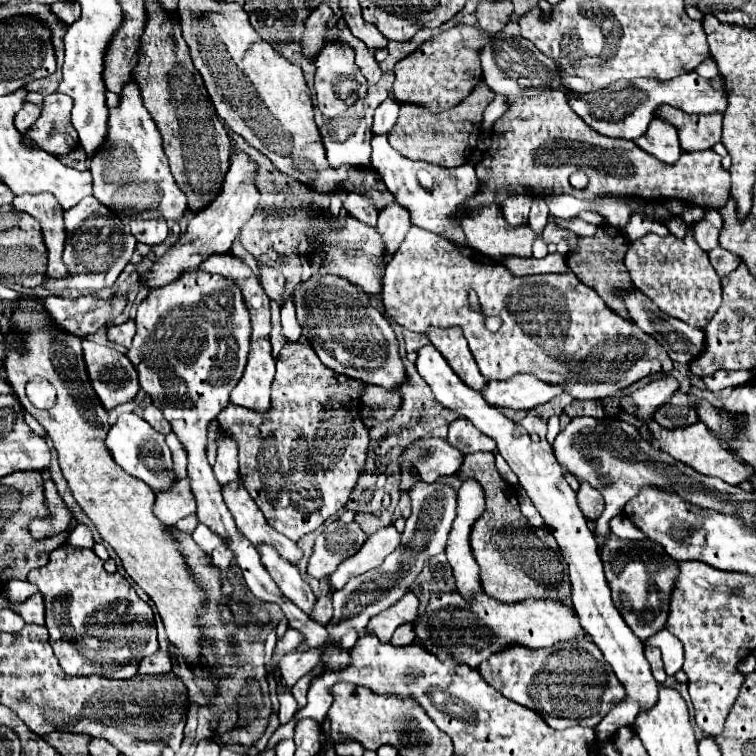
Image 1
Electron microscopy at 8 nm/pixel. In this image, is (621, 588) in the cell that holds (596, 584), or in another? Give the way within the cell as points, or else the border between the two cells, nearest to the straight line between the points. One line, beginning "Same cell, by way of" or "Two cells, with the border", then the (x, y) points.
Two cells, with the border (599, 549), (604, 574), (612, 591), (614, 606), (618, 608), (622, 618), (624, 618), (624, 622), (632, 629), (632, 632), (645, 643)

